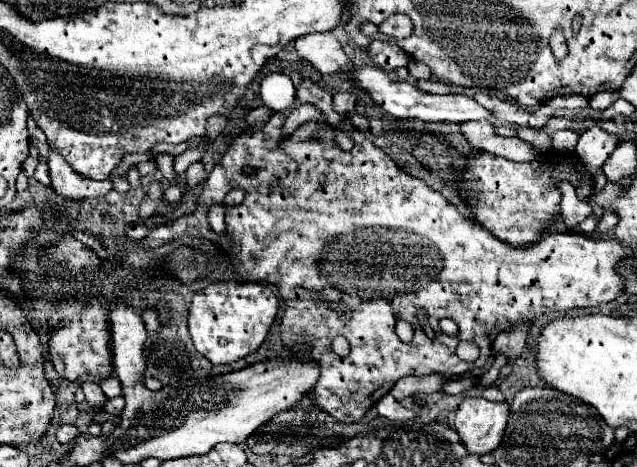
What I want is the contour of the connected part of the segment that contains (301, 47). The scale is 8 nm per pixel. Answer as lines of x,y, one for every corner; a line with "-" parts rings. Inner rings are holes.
315,32
295,38
295,50
301,60
311,62
321,74
349,72
349,60
333,32

